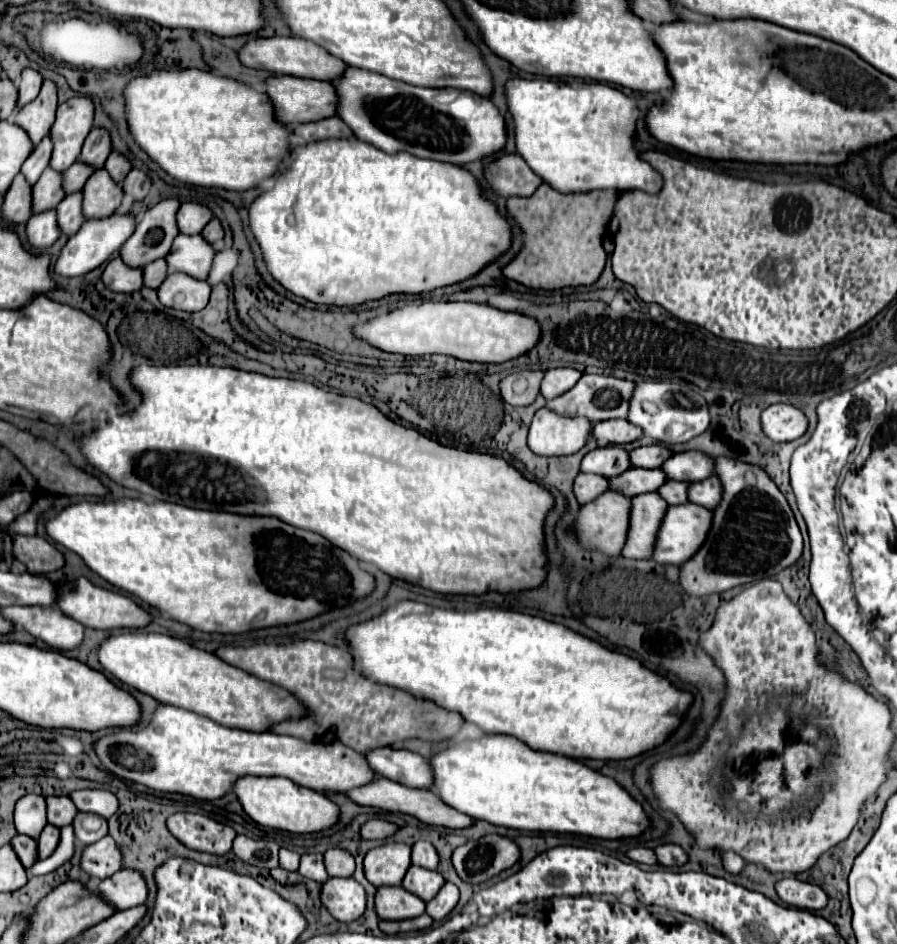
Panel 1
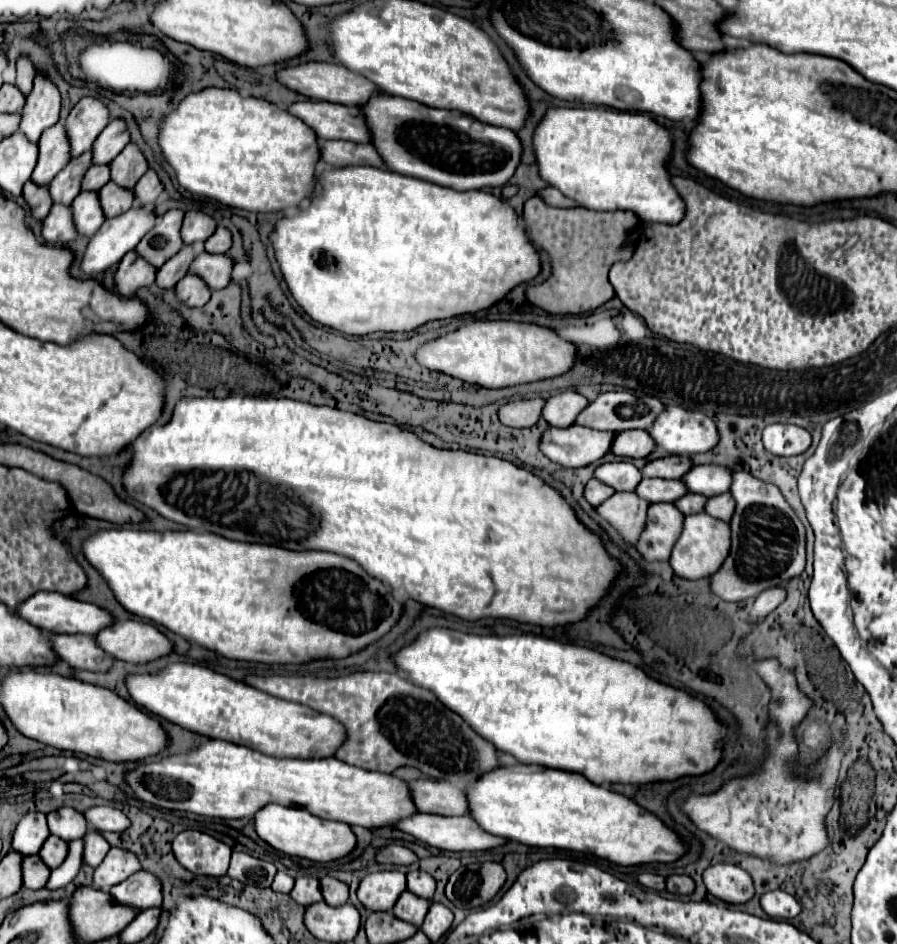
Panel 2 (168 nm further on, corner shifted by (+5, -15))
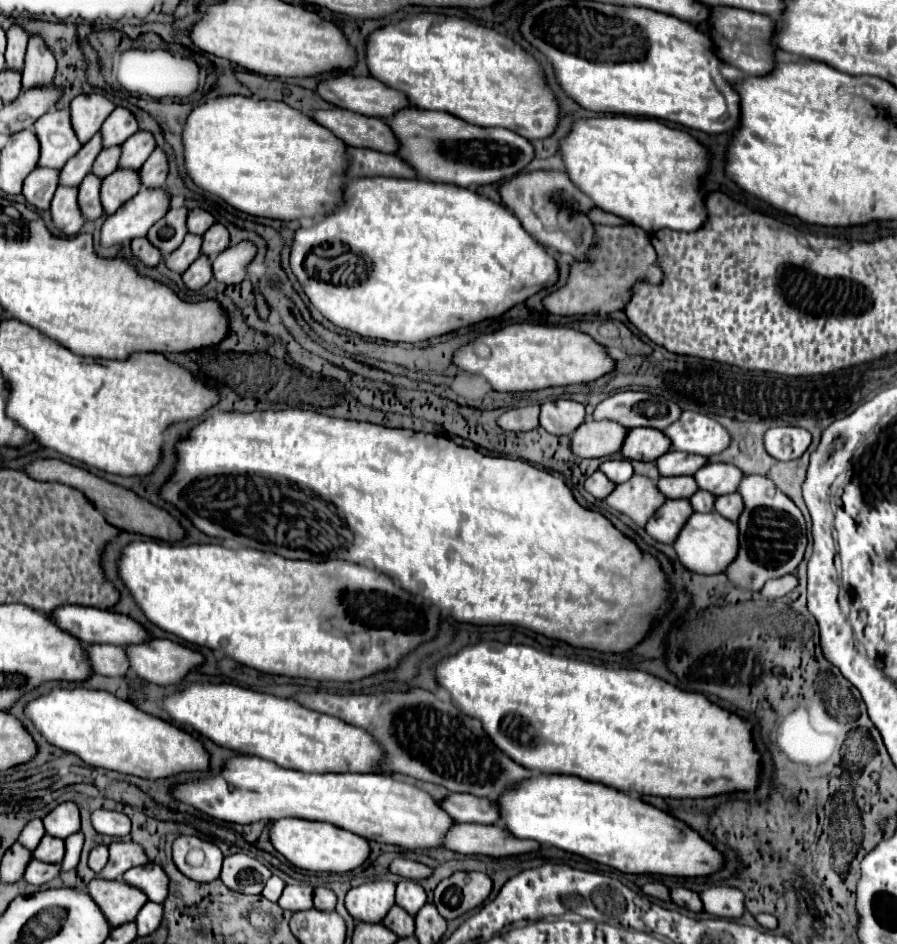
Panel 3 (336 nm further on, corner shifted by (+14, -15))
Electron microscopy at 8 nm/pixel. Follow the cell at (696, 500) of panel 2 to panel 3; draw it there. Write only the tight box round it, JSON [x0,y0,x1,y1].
[690,490,716,512]

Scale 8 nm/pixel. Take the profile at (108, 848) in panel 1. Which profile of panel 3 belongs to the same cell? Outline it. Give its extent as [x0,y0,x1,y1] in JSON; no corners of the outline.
[100,842,148,880]

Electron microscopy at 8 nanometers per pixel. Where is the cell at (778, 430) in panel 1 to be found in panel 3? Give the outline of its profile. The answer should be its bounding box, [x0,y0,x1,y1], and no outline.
[764,426,812,462]

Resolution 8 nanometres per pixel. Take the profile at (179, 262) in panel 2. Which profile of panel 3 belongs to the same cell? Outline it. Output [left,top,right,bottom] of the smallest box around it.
[168,234,202,274]

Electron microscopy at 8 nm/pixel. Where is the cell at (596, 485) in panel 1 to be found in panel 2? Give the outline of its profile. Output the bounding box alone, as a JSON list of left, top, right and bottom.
[585,478,615,508]

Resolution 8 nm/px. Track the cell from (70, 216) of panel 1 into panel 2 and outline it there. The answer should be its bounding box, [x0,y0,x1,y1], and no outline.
[71,192,105,238]

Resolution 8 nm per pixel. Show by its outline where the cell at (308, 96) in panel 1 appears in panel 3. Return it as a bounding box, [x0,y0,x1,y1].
[314,108,400,154]

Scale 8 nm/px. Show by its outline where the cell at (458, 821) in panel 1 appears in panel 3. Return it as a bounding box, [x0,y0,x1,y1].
[446,824,540,858]

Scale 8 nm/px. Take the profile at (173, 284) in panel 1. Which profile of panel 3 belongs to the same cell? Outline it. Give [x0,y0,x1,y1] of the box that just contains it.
[182,256,212,290]

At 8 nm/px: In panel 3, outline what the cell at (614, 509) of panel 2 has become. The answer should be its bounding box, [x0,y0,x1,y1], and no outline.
[606,474,666,526]

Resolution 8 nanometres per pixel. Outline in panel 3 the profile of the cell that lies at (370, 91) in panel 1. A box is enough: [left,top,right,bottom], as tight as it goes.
[388,108,534,188]

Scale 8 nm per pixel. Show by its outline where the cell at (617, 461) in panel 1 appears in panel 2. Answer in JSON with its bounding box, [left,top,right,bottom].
[593,462,643,492]

